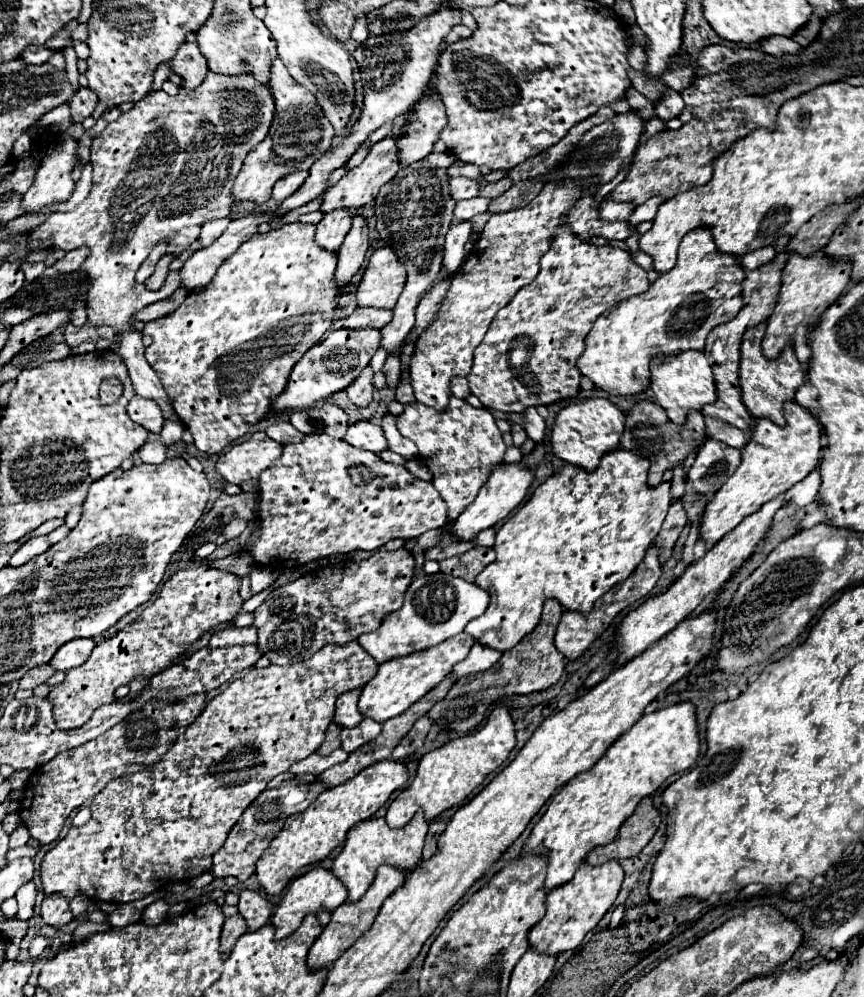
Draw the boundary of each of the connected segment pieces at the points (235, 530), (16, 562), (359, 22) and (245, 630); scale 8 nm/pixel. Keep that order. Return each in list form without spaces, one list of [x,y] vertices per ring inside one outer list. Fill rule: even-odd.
[[[234,519],[234,521],[230,521],[230,523],[224,527],[222,533],[224,533],[226,539],[238,539],[240,533],[246,529],[246,525],[248,525],[246,519]]]
[[[32,537],[30,541],[26,541],[10,559],[10,565],[12,567],[22,567],[26,565],[30,559],[46,553],[50,549],[50,543],[46,537]]]
[[[360,15],[354,23],[354,29],[352,29],[352,37],[358,41],[358,43],[364,43],[368,37],[370,37],[370,29],[368,29],[368,19],[366,15]]]
[[[228,625],[226,629],[214,633],[210,637],[210,647],[226,647],[226,645],[248,645],[248,643],[256,643],[258,635],[256,635],[256,627],[234,627]]]

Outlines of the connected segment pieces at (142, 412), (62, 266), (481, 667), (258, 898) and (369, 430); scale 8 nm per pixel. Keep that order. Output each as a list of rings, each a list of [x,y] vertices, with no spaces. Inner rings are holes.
[[[134,395],[132,401],[128,403],[128,415],[130,415],[130,419],[134,423],[140,423],[150,433],[160,433],[162,431],[162,425],[164,425],[162,411],[150,399],[144,399],[140,395]]]
[[[80,247],[80,249],[68,251],[60,261],[56,261],[56,265],[54,265],[54,267],[56,267],[60,273],[78,271],[78,269],[80,269],[80,265],[82,265],[82,261],[84,261],[88,255],[90,255],[90,249],[86,249],[86,247]]]
[[[474,643],[474,647],[472,647],[470,653],[468,653],[468,657],[466,657],[464,661],[460,661],[458,665],[454,665],[450,677],[452,677],[454,681],[458,681],[460,677],[486,671],[486,669],[490,669],[492,665],[496,665],[500,657],[502,657],[502,653],[498,653],[496,649],[488,649],[488,647],[480,645],[480,643]]]
[[[242,891],[238,911],[246,919],[248,929],[256,931],[258,927],[266,925],[272,915],[272,903],[258,891]]]
[[[360,421],[360,423],[352,423],[346,431],[344,437],[346,443],[350,443],[352,447],[358,449],[366,449],[372,453],[380,453],[384,449],[388,449],[388,441],[384,437],[384,431],[380,425],[374,425],[372,421]]]

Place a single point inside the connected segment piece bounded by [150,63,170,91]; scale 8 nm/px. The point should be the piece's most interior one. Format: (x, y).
(162, 72)

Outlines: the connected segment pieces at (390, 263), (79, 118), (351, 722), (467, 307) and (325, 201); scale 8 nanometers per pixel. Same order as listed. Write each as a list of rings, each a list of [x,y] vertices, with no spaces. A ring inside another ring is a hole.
[[[382,247],[372,253],[362,283],[358,285],[358,307],[394,309],[406,283],[406,269],[394,257],[390,247]]]
[[[80,88],[70,101],[72,111],[72,123],[81,123],[85,118],[90,117],[98,104],[98,97],[90,88]]]
[[[362,687],[358,689],[352,689],[352,691],[346,691],[338,697],[336,701],[336,715],[334,715],[334,721],[342,727],[356,727],[364,717],[362,713],[358,711],[358,697],[362,693]]]
[[[546,181],[540,195],[524,209],[498,213],[488,219],[462,269],[454,273],[436,319],[416,341],[416,353],[410,365],[410,385],[418,403],[430,405],[438,411],[446,409],[452,397],[450,381],[458,375],[468,377],[474,349],[482,343],[482,337],[486,335],[498,309],[508,305],[518,289],[536,279],[540,271],[538,261],[542,253],[550,249],[560,225],[568,225],[570,231],[582,241],[590,241],[592,237],[604,237],[610,241],[628,239],[632,233],[630,223],[602,221],[598,215],[602,201],[594,199],[596,193],[590,193],[590,197],[582,197],[580,193],[582,189],[578,189],[578,185],[554,185],[554,181]]]
[[[392,137],[388,139],[382,139],[378,143],[374,143],[372,151],[368,153],[368,157],[354,169],[350,169],[336,185],[332,185],[330,189],[326,189],[326,193],[322,195],[322,205],[320,205],[320,211],[322,213],[328,213],[328,211],[334,211],[334,209],[342,209],[342,207],[364,207],[366,203],[372,203],[380,191],[380,187],[384,183],[388,183],[400,169],[400,163],[398,163],[398,147],[396,147],[396,141]]]

